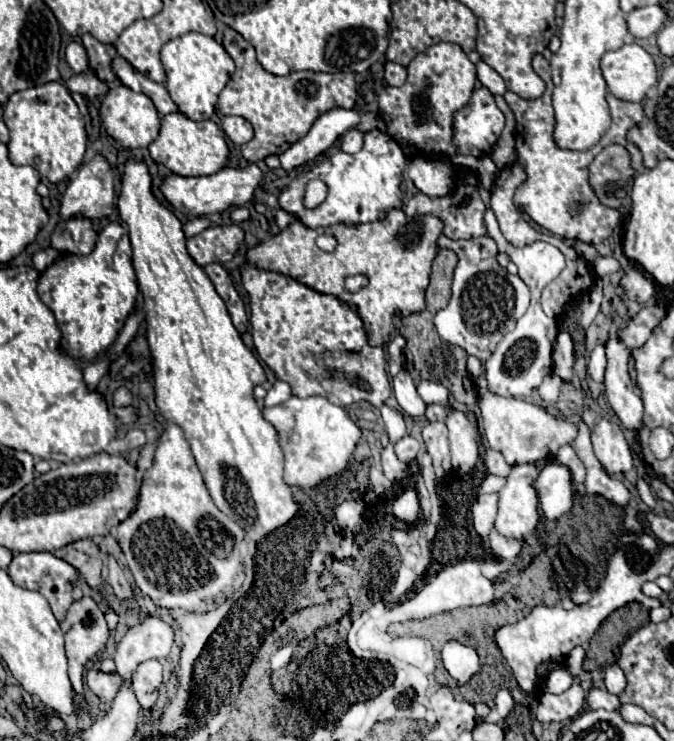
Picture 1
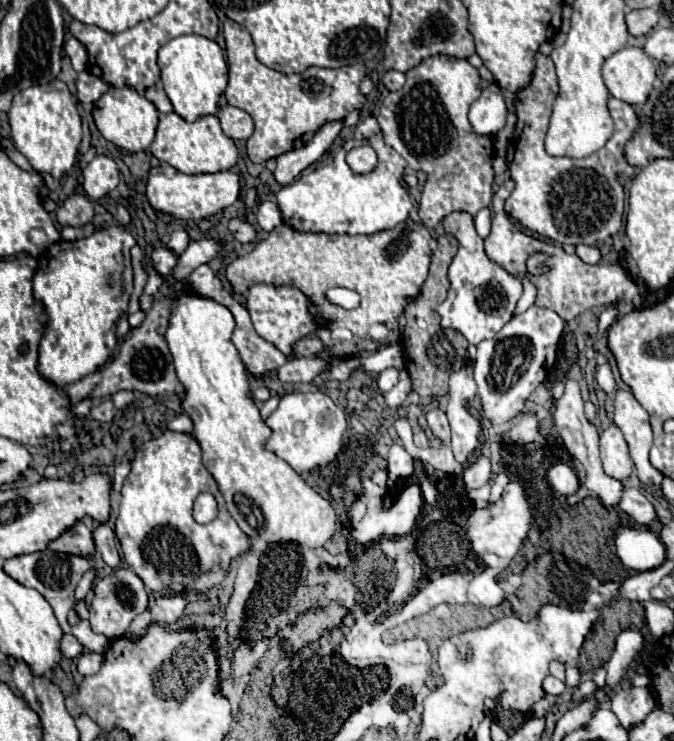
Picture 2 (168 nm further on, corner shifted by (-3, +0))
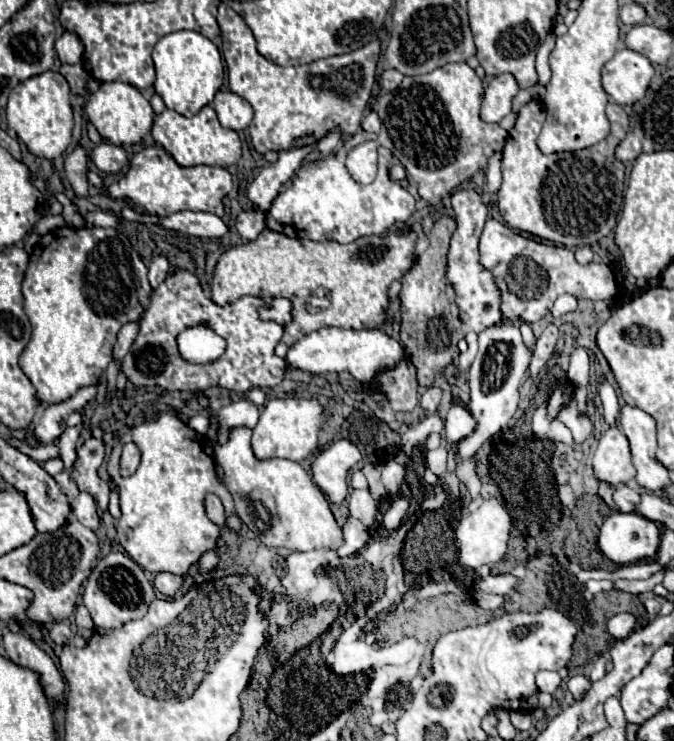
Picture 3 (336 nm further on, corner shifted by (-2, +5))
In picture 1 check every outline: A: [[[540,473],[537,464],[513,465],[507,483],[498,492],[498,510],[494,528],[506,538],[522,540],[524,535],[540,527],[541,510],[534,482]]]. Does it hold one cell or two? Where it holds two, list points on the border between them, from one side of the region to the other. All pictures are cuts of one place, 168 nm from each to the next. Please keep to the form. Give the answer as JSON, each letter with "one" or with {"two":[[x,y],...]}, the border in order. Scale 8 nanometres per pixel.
{"A":"one"}

